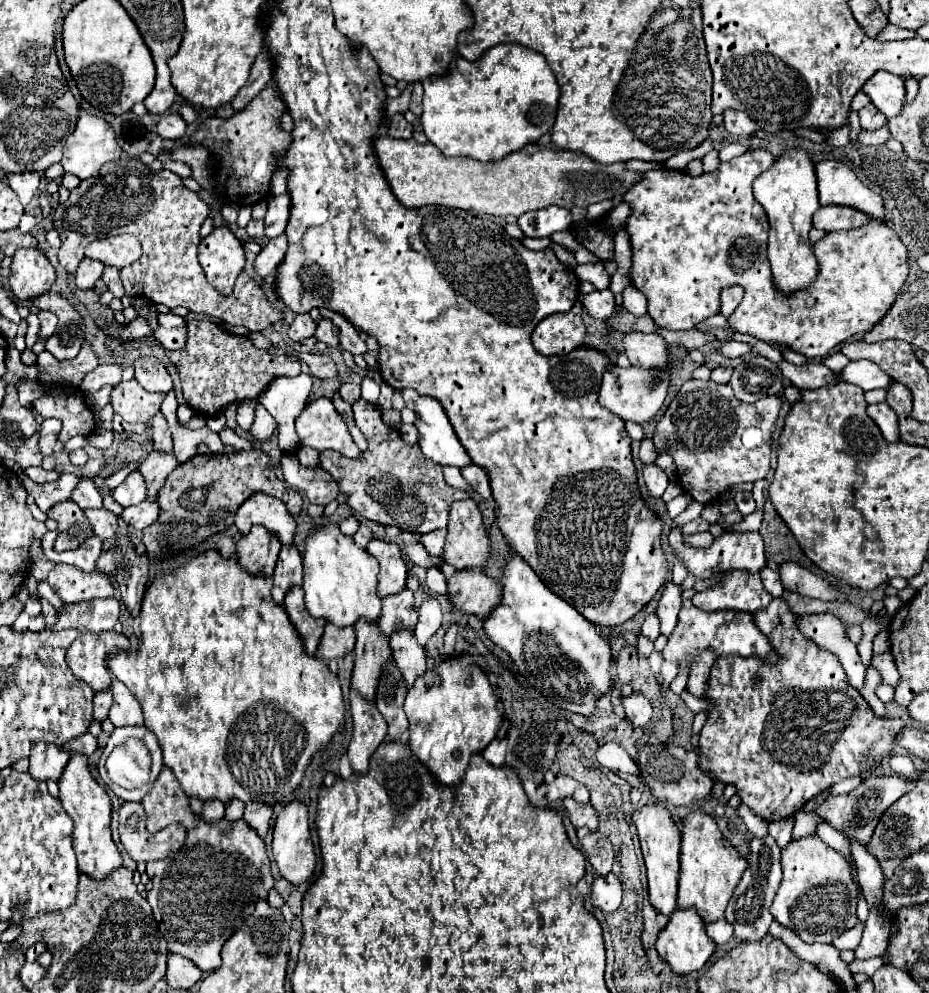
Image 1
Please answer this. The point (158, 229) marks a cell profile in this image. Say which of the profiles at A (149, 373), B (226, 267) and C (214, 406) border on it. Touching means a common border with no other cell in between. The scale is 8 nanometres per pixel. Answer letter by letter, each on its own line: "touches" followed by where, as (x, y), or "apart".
A: apart
B: touches (208, 281)
C: touches (212, 319)

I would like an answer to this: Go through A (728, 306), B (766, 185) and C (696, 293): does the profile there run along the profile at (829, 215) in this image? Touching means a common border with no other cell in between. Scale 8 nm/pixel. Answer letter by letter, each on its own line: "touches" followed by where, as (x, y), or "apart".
A: apart
B: touches (813, 215)
C: touches (848, 229)

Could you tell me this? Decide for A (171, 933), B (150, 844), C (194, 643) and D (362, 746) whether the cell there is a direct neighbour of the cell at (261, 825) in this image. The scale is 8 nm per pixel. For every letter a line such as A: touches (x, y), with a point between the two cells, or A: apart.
A: touches (252, 828)
B: apart
C: touches (261, 802)
D: apart

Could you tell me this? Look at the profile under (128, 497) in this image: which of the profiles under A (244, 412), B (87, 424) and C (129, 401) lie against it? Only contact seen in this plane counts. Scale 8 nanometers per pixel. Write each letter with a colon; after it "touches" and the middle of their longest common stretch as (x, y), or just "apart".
A: apart
B: apart
C: apart

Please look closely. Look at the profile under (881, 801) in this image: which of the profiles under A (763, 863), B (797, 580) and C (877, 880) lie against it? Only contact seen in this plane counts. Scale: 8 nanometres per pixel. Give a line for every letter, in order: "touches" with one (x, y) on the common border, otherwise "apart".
A: apart
B: apart
C: touches (858, 843)

